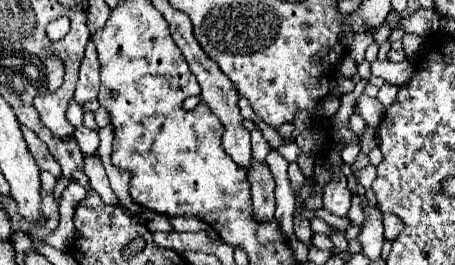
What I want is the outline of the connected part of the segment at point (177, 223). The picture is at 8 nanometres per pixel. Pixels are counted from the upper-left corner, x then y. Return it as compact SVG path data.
M194 216L172 217L172 227L176 231L206 231L206 223Z

